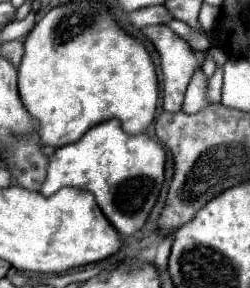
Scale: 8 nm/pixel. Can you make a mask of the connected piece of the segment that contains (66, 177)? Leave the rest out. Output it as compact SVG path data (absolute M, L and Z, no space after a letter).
M105 120L97 126L93 126L77 142L57 148L55 154L49 156L47 176L45 176L45 182L39 192L43 196L51 196L53 192L57 192L63 186L87 190L95 196L97 206L101 208L105 218L111 222L111 226L121 236L131 236L143 228L143 224L145 224L145 220L159 196L159 190L163 186L163 172L165 172L165 152L155 140L151 140L147 134L135 134L135 136L125 134L119 120Z

